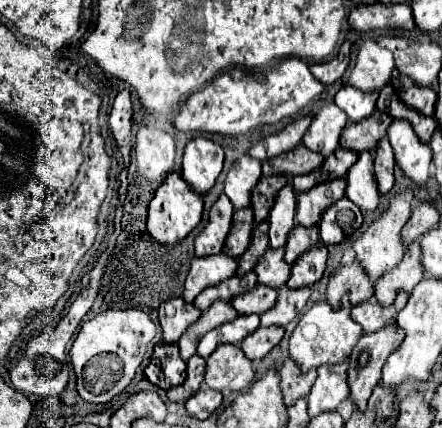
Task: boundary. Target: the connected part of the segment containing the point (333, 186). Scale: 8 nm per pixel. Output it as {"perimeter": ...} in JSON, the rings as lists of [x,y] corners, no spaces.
{"perimeter":[[[335,178],[317,184],[305,192],[297,192],[297,214],[295,220],[301,226],[313,226],[319,222],[325,208],[345,196],[345,178]]]}

